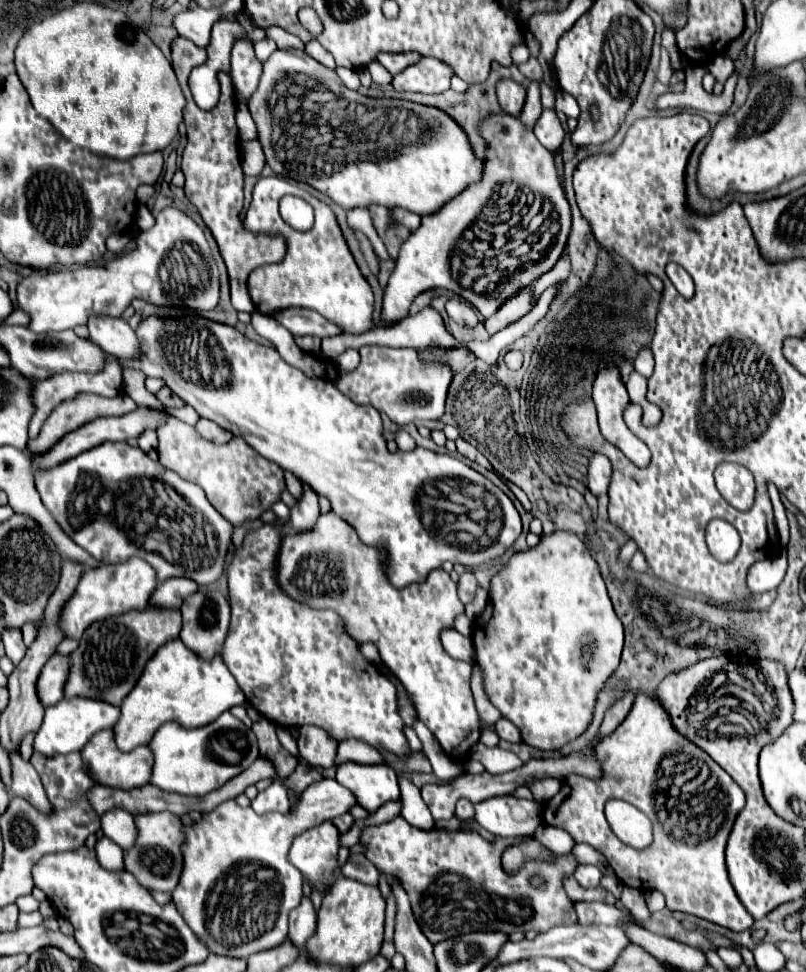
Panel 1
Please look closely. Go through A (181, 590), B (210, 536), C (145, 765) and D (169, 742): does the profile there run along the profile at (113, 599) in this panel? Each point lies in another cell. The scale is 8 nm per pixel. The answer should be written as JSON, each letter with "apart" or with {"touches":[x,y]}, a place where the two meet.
{"A":{"touches":[152,593]},"B":{"touches":[137,557]},"C":"apart","D":"apart"}

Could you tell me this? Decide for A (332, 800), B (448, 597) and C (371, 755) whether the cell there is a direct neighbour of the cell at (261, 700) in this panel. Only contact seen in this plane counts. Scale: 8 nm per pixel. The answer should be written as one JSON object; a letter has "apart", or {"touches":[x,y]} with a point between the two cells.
{"A":"apart","B":{"touches":[278,581]},"C":{"touches":[362,742]}}

